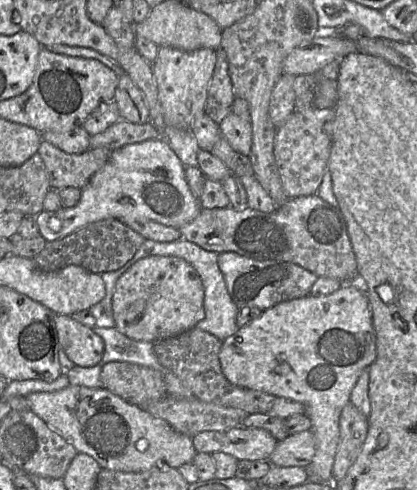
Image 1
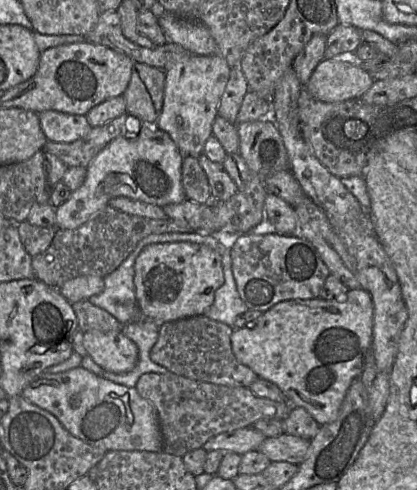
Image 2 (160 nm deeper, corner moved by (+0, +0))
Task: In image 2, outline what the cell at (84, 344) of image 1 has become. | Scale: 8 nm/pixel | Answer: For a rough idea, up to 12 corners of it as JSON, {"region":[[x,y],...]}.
{"region":[[83,332],[86,354],[107,372],[128,373],[137,345],[121,332]]}

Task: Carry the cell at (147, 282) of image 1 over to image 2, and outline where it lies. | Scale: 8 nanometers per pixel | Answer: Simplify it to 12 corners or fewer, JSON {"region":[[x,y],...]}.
{"region":[[151,244],[134,263],[143,319],[203,315],[224,283],[221,256]]}

